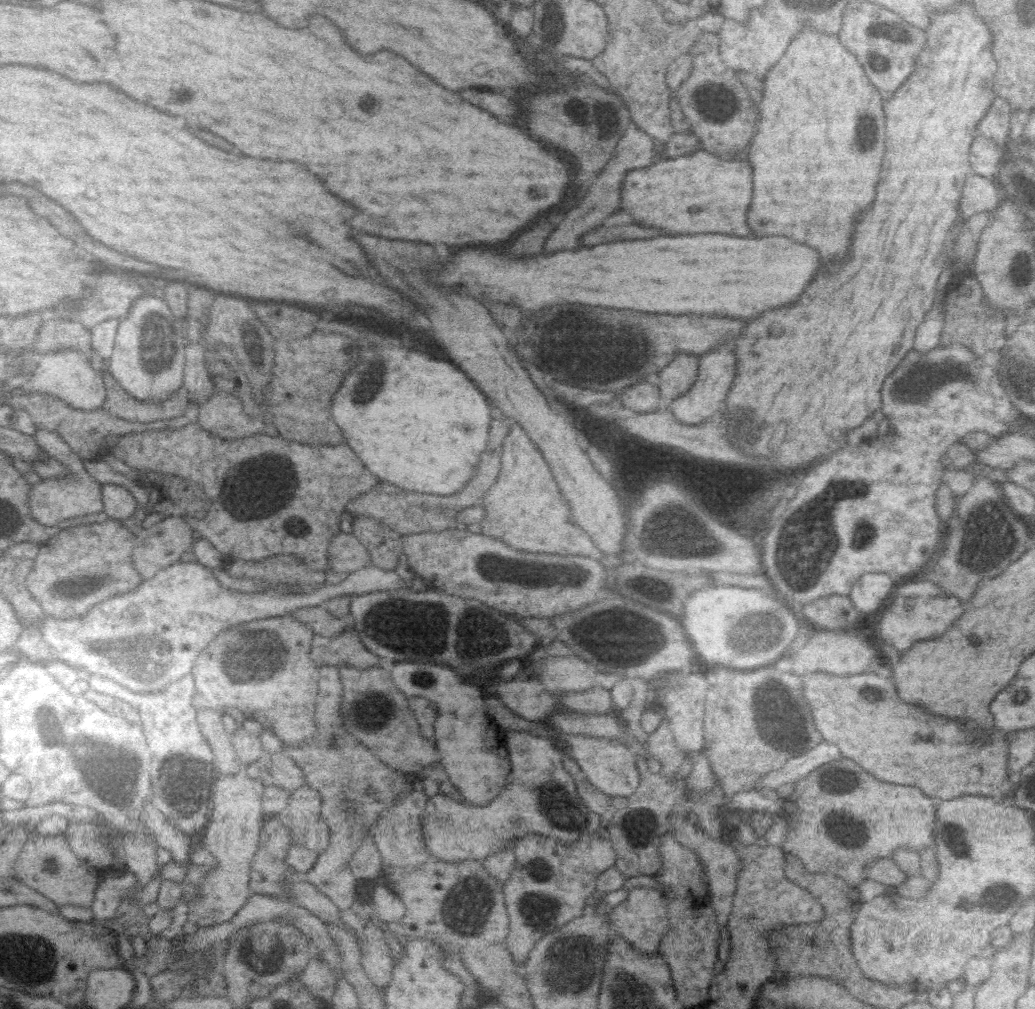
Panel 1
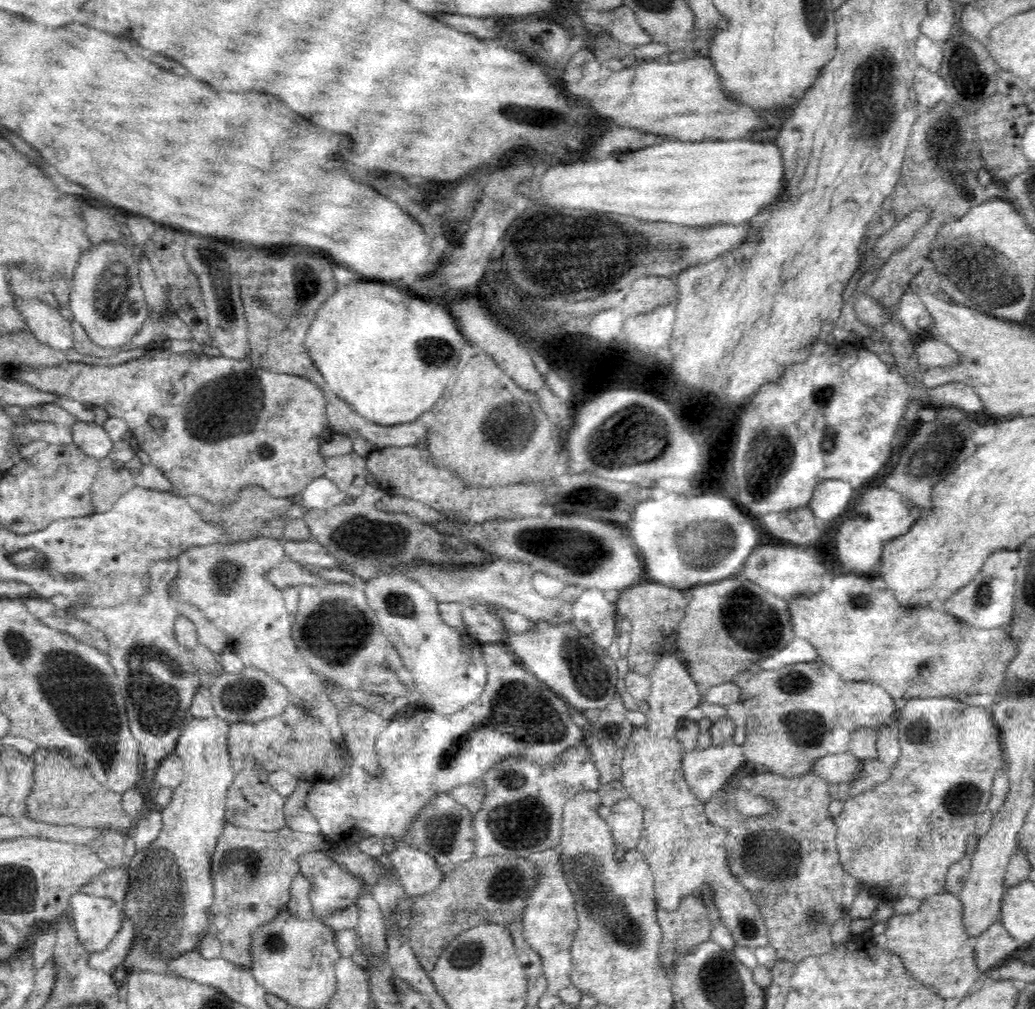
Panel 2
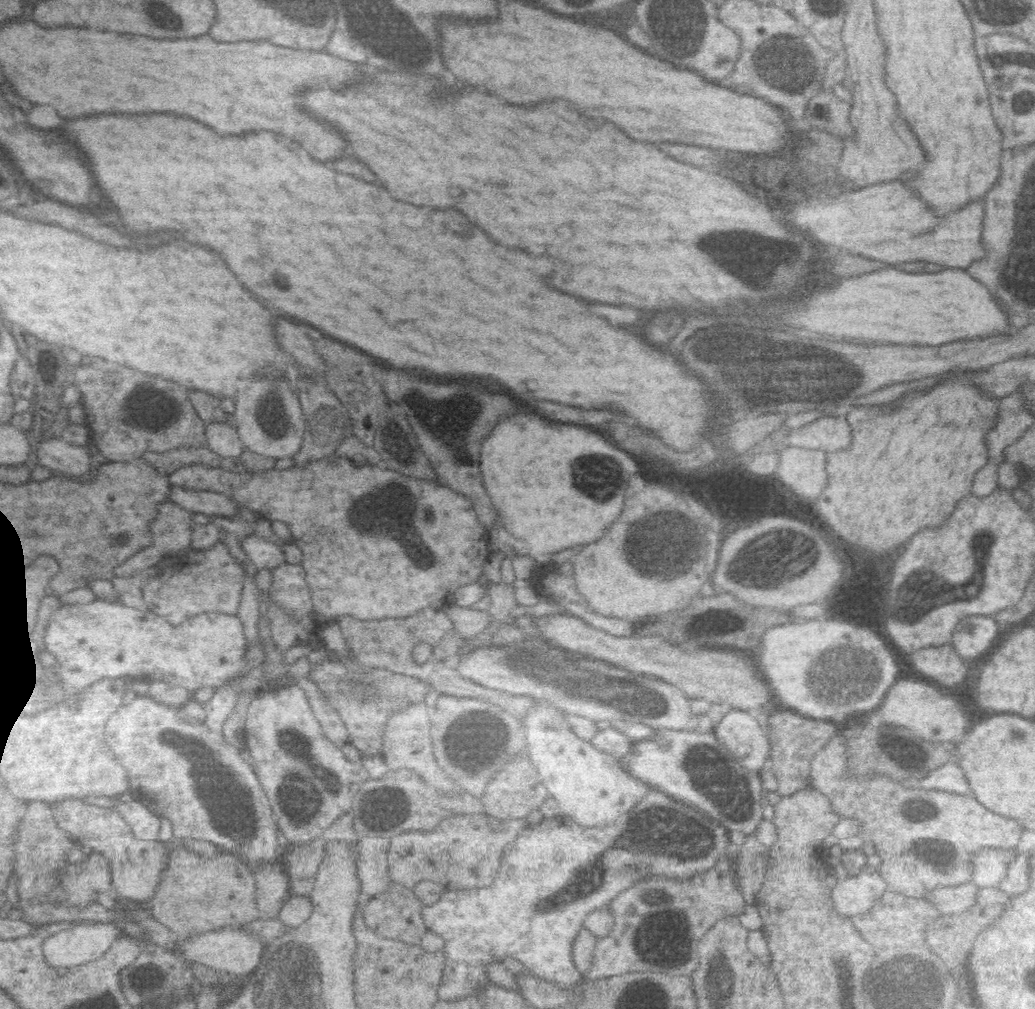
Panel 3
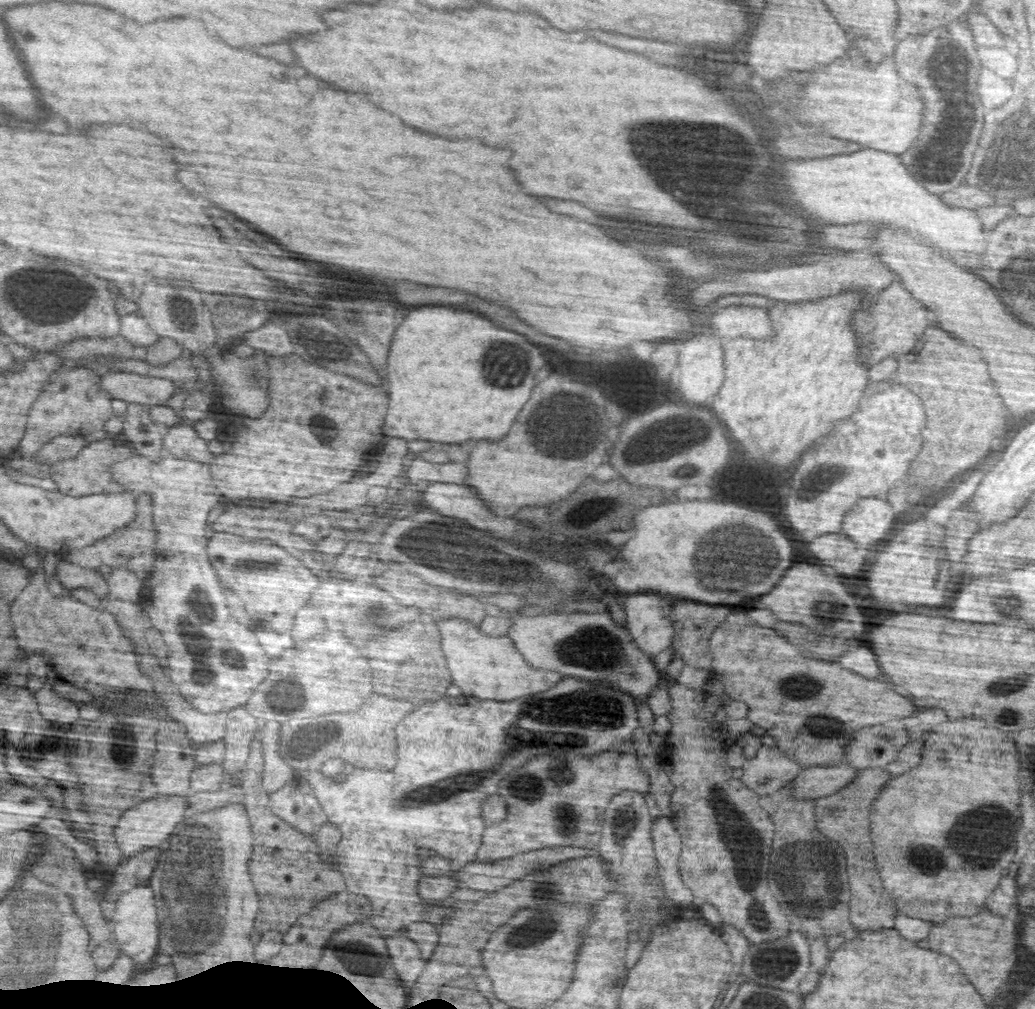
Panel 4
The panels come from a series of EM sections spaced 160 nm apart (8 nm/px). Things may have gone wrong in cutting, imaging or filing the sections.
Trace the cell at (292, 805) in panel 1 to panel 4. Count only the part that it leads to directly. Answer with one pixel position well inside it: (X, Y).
(367, 739)

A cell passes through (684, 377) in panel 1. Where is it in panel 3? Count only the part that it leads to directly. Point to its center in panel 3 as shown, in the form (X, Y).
(829, 434)

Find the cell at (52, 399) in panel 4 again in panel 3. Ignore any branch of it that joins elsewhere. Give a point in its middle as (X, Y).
(172, 530)

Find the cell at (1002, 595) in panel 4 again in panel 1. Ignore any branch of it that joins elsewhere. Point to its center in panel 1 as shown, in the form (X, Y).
(1025, 703)

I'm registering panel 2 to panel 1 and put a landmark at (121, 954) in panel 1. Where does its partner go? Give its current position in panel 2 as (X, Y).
(98, 880)

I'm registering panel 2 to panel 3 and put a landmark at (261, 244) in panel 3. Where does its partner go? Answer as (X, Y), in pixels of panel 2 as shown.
(93, 146)

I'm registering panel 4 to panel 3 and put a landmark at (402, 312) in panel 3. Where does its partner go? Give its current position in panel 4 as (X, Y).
(306, 189)

